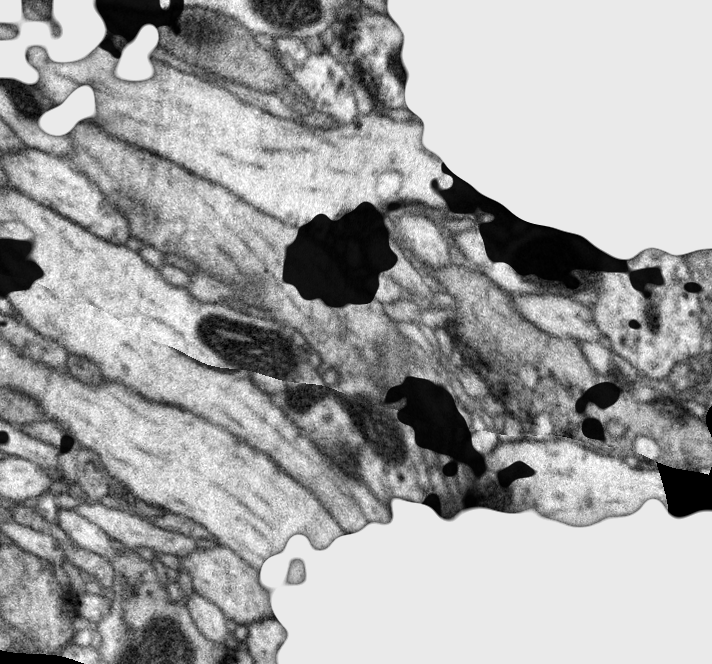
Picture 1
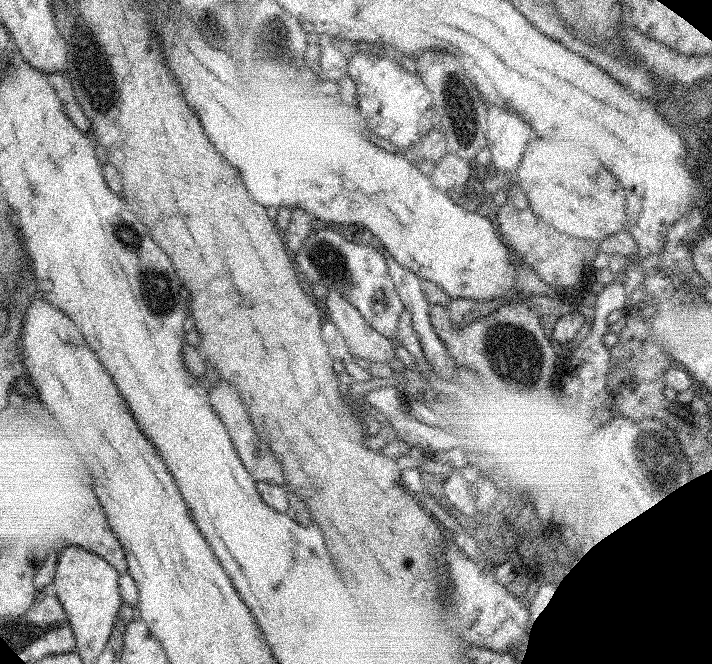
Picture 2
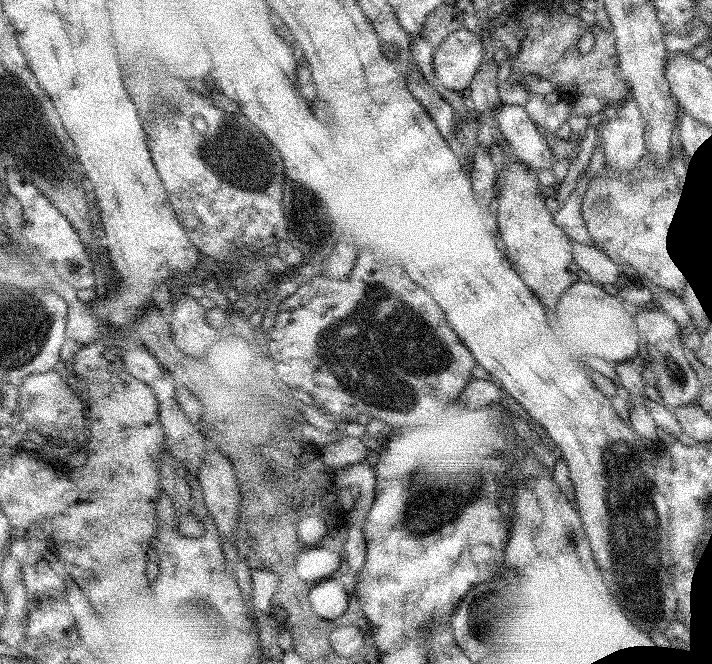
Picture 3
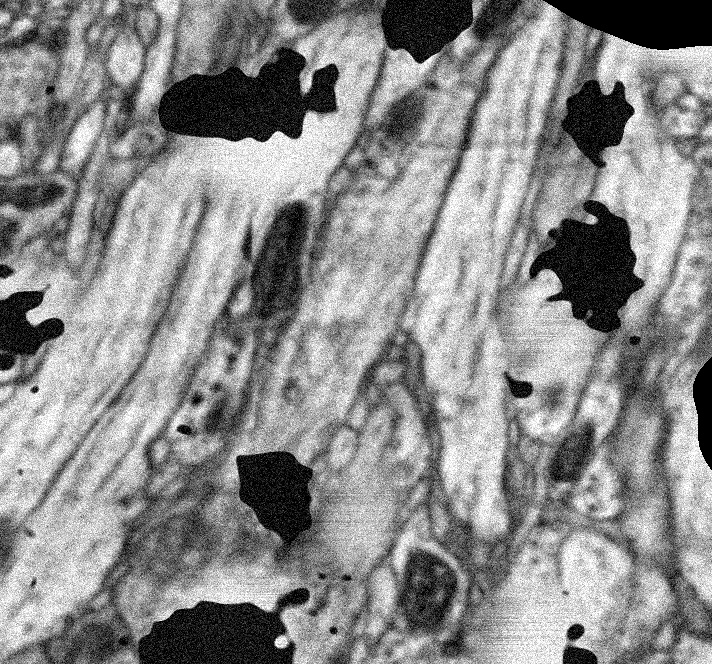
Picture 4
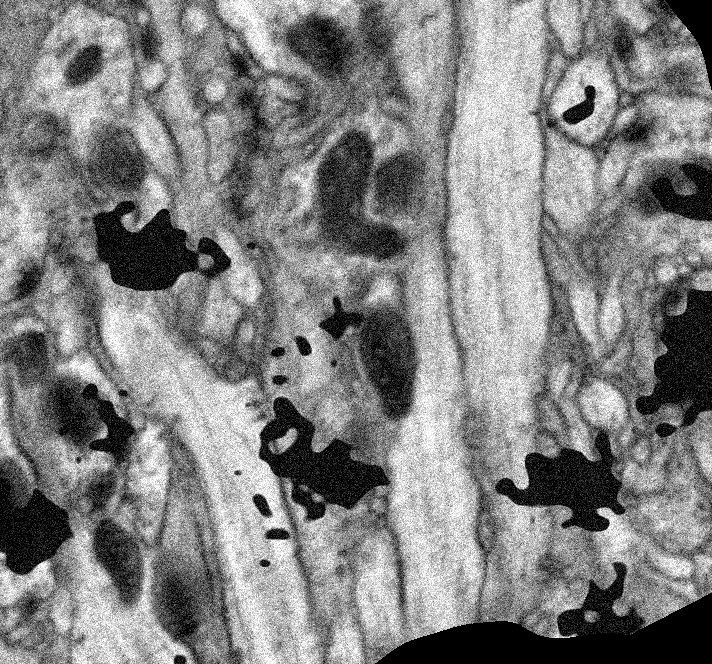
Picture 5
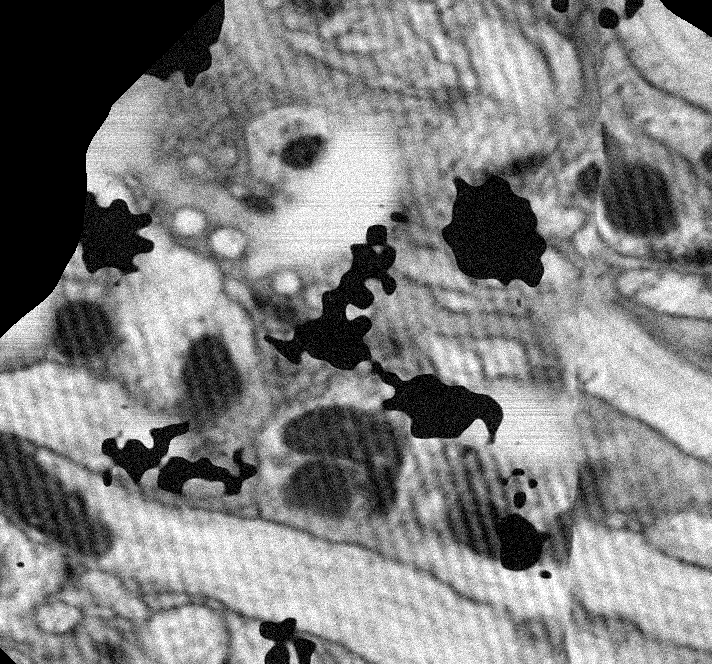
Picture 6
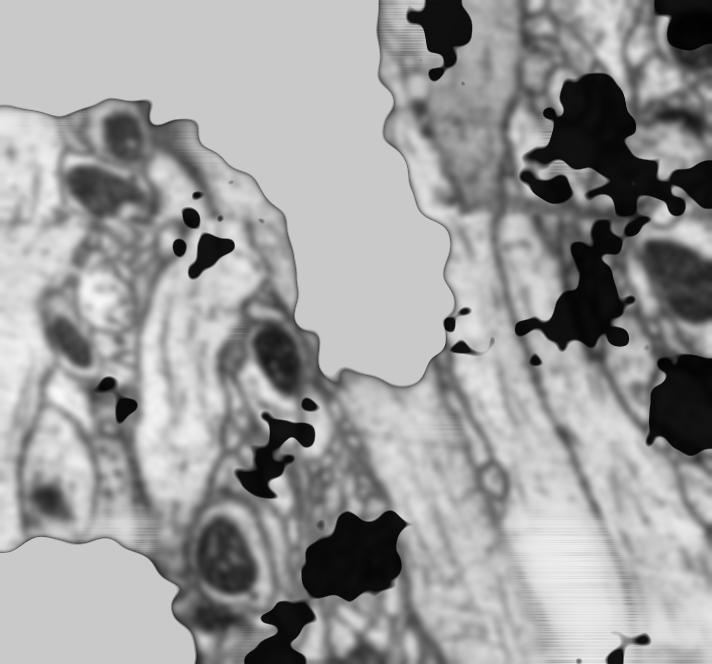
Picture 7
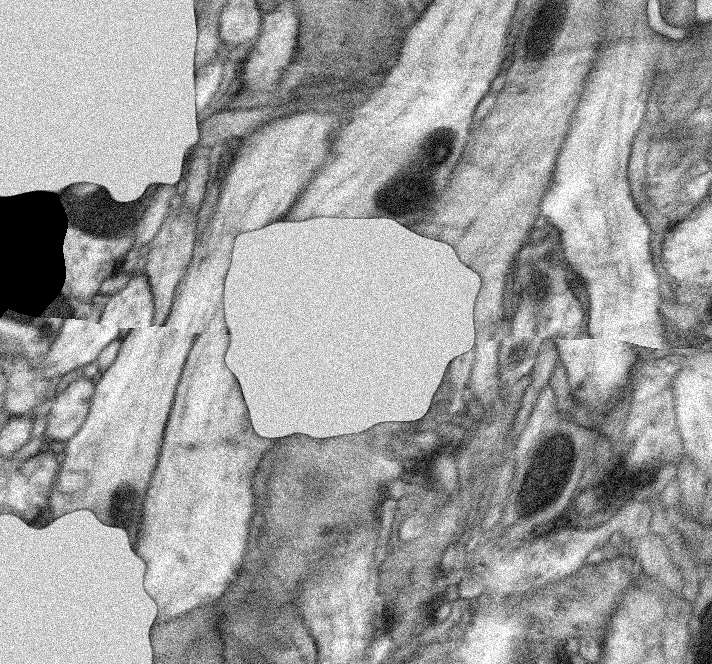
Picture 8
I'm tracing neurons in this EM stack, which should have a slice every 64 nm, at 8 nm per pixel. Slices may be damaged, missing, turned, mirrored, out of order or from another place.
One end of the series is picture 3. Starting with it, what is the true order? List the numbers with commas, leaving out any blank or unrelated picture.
3, 6, 5, 1, 4, 8, 2, 7

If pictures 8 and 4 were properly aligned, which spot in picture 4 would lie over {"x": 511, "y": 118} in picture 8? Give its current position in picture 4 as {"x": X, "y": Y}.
{"x": 368, "y": 202}

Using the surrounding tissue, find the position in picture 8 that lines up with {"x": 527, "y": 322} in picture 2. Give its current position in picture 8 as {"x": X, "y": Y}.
{"x": 581, "y": 460}

